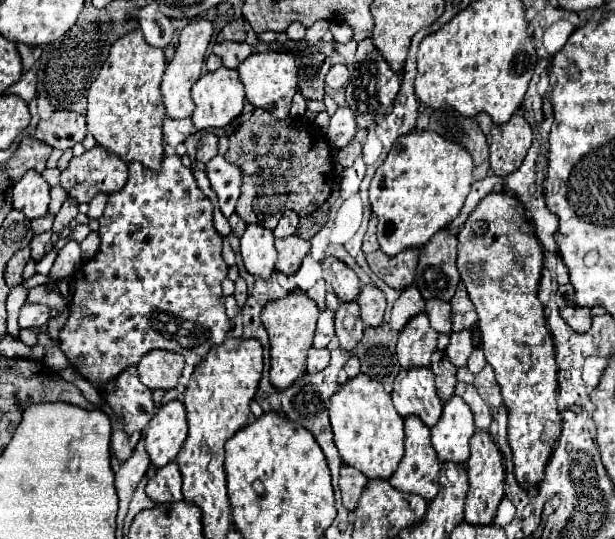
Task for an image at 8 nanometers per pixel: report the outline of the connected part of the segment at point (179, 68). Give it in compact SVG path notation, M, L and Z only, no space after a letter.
M208 19L190 21L180 31L180 43L176 47L176 55L168 63L164 79L162 79L162 97L164 97L164 105L166 105L166 115L172 117L172 119L190 117L192 111L194 111L194 101L190 99L190 89L202 75L202 63L206 59L206 51L208 51L208 43L212 39L212 31L214 31L214 27Z

